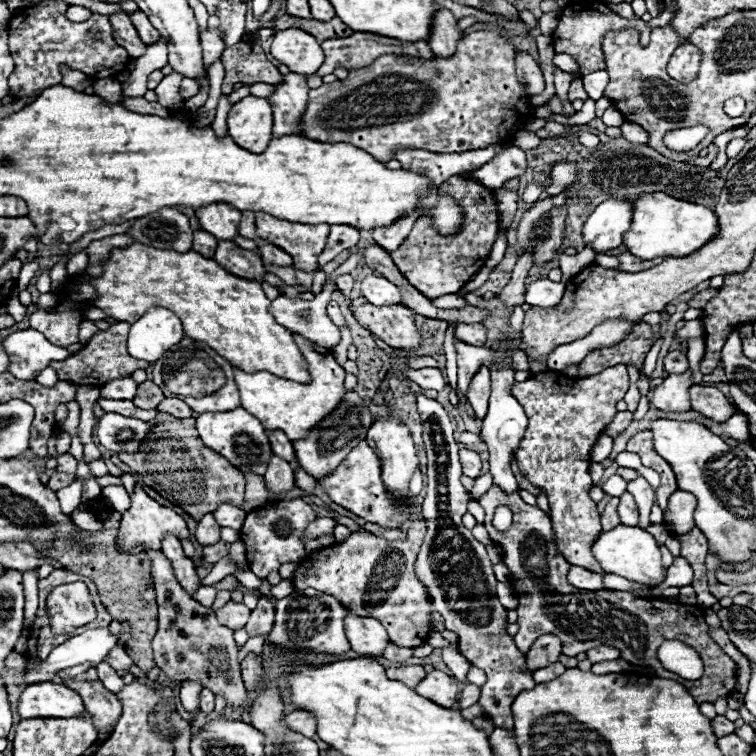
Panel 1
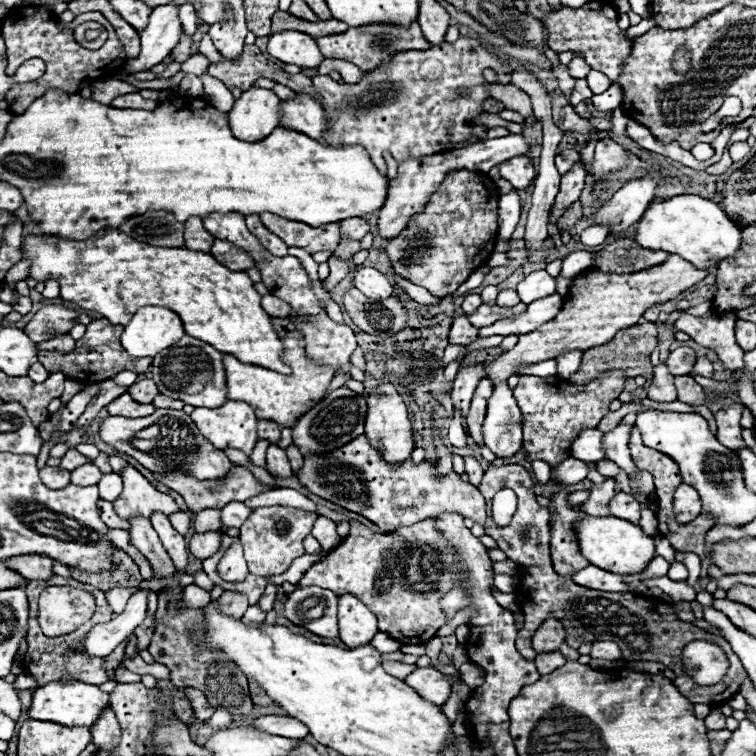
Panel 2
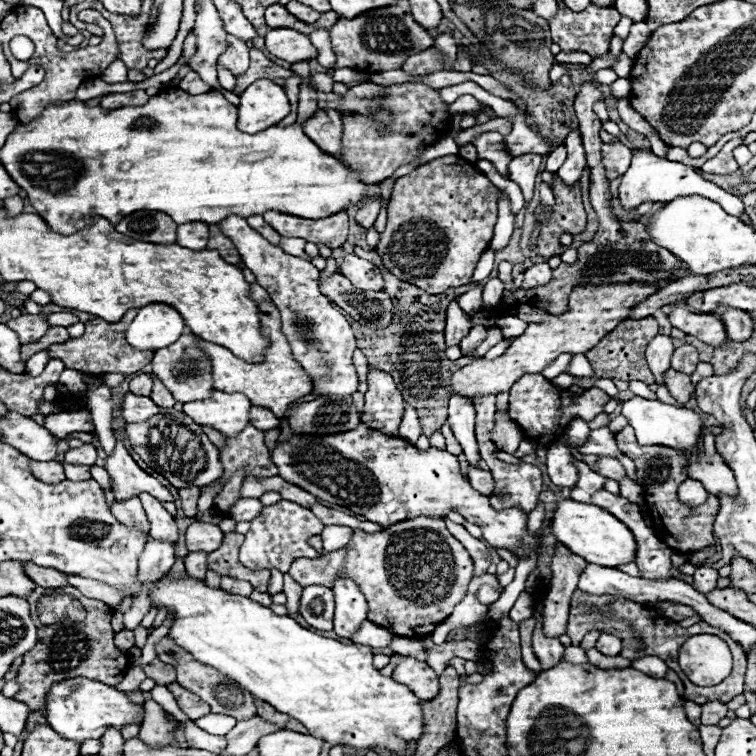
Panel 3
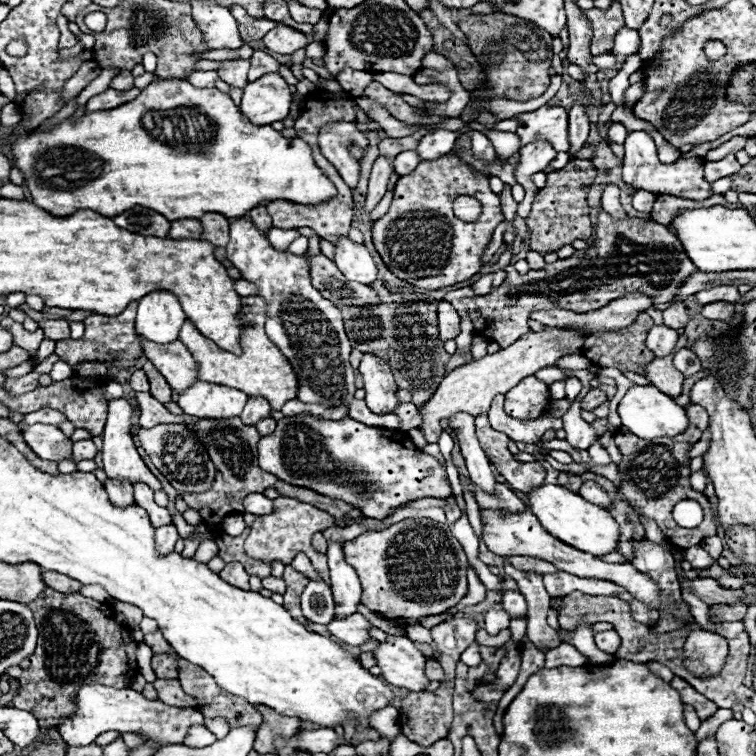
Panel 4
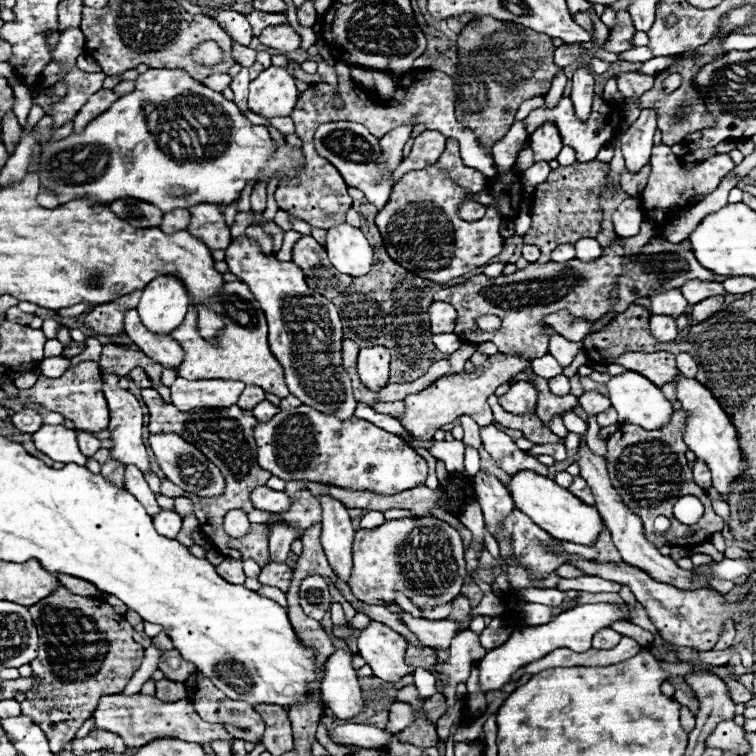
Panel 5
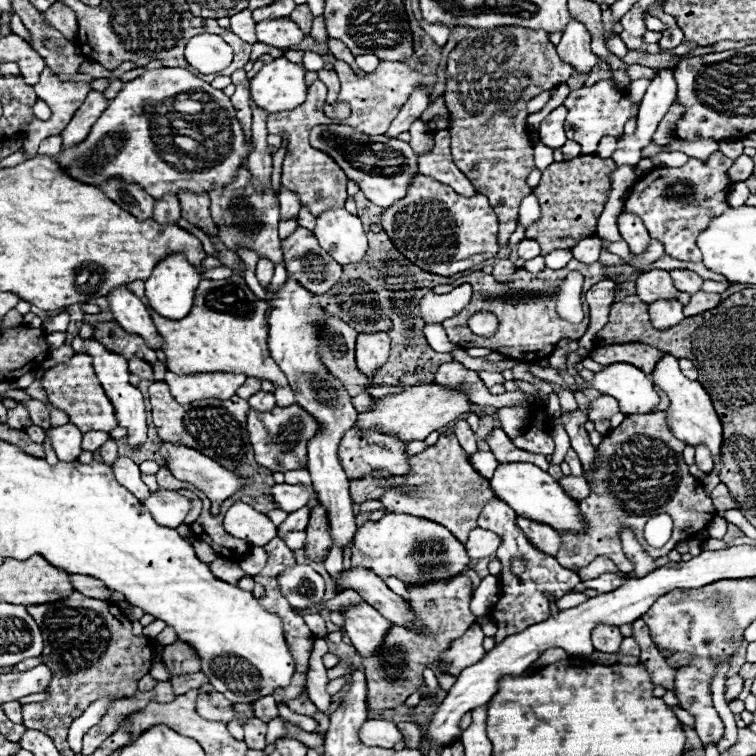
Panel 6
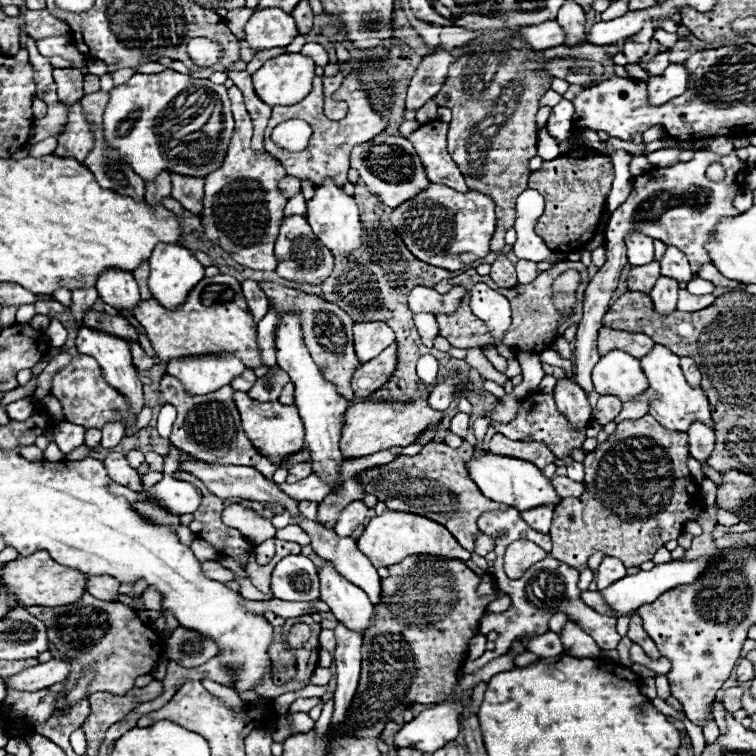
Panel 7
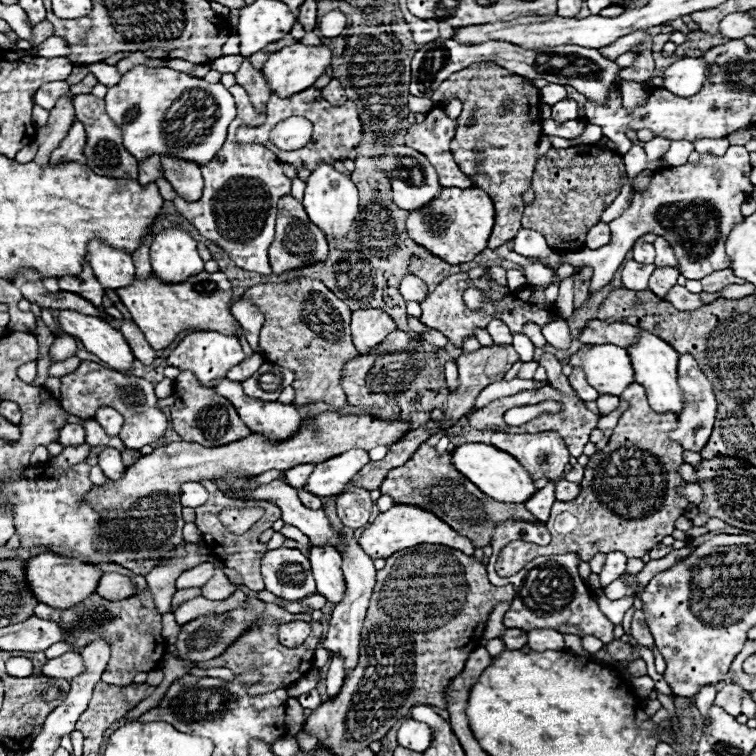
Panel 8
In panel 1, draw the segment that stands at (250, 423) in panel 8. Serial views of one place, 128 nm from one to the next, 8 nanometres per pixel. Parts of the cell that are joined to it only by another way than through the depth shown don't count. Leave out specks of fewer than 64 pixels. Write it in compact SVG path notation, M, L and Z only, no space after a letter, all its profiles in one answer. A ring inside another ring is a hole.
M366 440L360 442L334 472L316 482L336 504L354 512L356 516L362 516L366 522L380 524L382 528L404 528L408 520L412 520L418 514L416 496L410 494L406 498L396 498L388 492L380 478L380 460L374 454L374 450L366 444Z

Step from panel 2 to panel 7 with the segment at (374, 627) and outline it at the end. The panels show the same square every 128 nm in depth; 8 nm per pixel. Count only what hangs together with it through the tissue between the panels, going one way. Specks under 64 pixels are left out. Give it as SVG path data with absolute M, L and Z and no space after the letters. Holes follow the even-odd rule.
M296 314L282 316L282 320L278 324L276 358L278 358L278 366L290 374L290 378L296 386L294 404L298 406L300 418L304 420L304 426L306 426L306 446L310 448L312 470L316 474L322 474L324 478L332 480L334 474L340 470L340 464L344 460L340 454L340 448L338 448L338 440L340 440L340 430L344 426L344 412L348 408L348 400L344 400L336 392L336 388L324 380L318 366L312 362L312 358L304 346L300 320Z

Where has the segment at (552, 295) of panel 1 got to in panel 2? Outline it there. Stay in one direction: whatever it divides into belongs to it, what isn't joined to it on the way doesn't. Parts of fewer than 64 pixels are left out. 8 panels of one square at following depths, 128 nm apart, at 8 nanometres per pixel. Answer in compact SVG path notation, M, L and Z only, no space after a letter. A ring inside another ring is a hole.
M546 270L530 272L518 284L518 294L520 294L520 300L524 304L530 304L530 302L534 302L538 298L544 298L544 296L550 296L554 292L556 292L556 280Z

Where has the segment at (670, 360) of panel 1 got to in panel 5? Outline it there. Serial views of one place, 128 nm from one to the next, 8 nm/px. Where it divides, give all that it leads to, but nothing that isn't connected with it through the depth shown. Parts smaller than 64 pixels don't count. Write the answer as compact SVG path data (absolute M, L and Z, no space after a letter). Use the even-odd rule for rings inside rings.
M678 354L676 362L678 362L678 370L680 370L682 376L686 376L686 378L694 378L696 376L698 364L690 354Z

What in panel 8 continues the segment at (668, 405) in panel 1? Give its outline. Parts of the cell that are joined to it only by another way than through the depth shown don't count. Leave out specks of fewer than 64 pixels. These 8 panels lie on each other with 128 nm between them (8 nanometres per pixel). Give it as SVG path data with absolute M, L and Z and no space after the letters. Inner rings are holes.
M662 266L662 268L656 268L650 276L650 288L658 298L664 298L664 294L676 284L676 278L680 276L680 272L672 266Z

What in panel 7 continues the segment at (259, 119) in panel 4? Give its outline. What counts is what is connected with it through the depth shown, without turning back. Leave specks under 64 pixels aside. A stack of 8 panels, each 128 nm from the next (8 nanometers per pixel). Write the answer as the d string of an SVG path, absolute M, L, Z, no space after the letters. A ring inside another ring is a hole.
M280 54L262 64L252 76L254 90L262 102L292 106L312 90L316 64L304 54Z

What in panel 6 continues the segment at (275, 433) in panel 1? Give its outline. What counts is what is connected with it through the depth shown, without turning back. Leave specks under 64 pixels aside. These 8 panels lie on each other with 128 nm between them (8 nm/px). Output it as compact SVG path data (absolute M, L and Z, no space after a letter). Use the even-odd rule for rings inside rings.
M246 378L246 382L236 390L236 394L240 396L240 398L244 398L244 400L248 400L252 394L256 394L258 390L260 390L260 380L258 378Z

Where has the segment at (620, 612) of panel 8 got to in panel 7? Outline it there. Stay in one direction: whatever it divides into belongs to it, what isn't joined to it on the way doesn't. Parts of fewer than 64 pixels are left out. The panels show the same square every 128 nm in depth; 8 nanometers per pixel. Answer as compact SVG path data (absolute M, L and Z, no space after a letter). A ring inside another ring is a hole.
M584 590L582 594L582 600L584 602L588 602L588 606L590 608L594 608L594 610L598 610L600 614L606 614L606 616L616 616L616 612L604 602L604 598L602 598L602 594L600 594L600 590Z

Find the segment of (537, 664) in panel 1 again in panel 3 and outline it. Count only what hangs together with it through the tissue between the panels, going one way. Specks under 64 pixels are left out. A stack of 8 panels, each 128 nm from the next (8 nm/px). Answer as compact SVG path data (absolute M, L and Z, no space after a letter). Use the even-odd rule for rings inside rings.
M554 544L554 556L552 556L552 588L546 594L544 600L544 634L546 636L562 636L566 632L566 620L568 620L568 610L570 610L570 596L576 590L576 582L582 574L582 570L586 568L586 560L572 554L570 550L566 550L562 544Z

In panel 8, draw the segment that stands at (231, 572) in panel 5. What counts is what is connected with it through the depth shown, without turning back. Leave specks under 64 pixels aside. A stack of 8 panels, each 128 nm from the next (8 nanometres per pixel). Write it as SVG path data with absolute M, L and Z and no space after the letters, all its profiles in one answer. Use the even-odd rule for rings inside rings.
M202 562L186 572L180 574L180 578L176 580L176 588L196 588L196 586L204 586L210 578L214 576L214 566L210 562Z

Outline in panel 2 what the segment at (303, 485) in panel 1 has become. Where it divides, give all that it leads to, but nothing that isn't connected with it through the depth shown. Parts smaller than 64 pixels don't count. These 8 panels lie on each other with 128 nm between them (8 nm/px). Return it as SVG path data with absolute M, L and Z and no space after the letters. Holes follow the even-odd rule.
M291 444L288 448L285 449L285 452L292 466L293 472L298 472L303 464L303 456L300 453L299 449L295 445Z

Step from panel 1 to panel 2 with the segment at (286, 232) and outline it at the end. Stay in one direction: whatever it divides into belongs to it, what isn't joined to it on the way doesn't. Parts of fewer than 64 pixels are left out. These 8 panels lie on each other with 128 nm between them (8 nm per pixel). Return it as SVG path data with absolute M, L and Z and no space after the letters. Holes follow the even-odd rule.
M270 212L260 214L260 218L262 218L264 226L270 232L274 232L276 236L280 236L288 246L306 248L310 254L314 254L318 250L332 250L334 252L340 242L340 222L312 228L304 222L286 220L286 218L280 218Z

